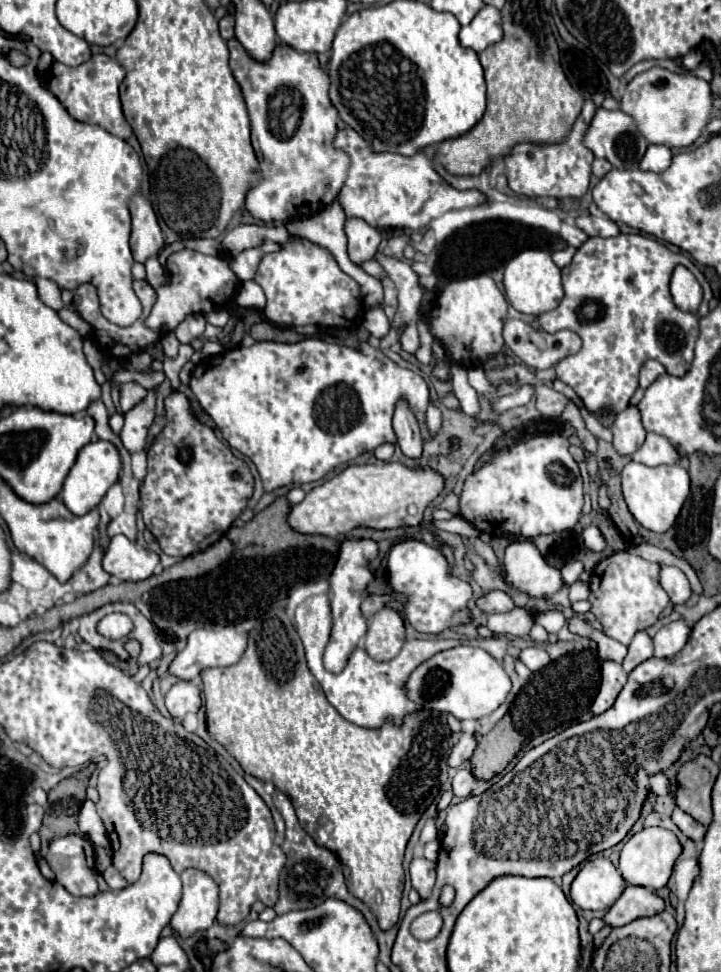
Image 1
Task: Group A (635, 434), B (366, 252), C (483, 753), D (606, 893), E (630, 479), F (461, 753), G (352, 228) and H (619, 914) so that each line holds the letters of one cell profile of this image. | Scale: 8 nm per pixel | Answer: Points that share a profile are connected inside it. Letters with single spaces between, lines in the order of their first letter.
A
B G
C
D
E
F
H

